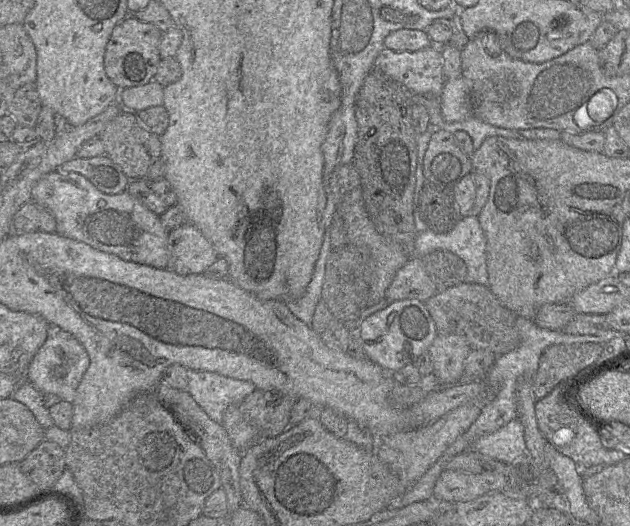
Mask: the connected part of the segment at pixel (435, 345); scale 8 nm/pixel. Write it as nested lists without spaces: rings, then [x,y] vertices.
[[[437,334],[429,347],[433,374],[441,385],[453,385],[463,376],[465,360],[470,352],[467,340],[457,334]]]

